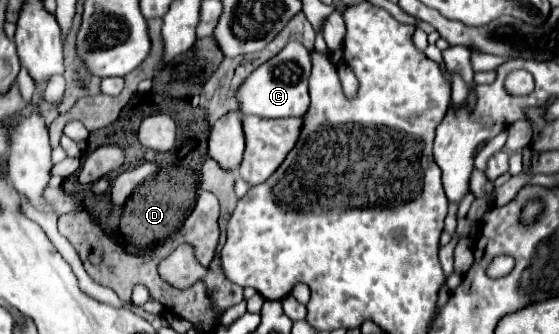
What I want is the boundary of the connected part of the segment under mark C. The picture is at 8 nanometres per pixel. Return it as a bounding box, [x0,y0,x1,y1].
[238,42,312,118]

